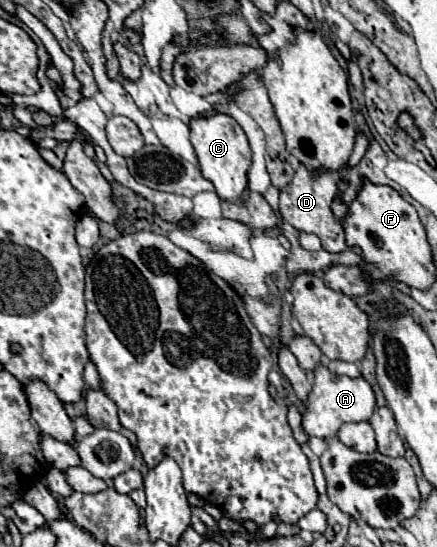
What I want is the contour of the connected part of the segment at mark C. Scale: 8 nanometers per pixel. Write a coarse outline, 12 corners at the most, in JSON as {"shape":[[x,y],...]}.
{"shape":[[228,114],[190,120],[202,176],[222,200],[248,186],[252,150]]}

